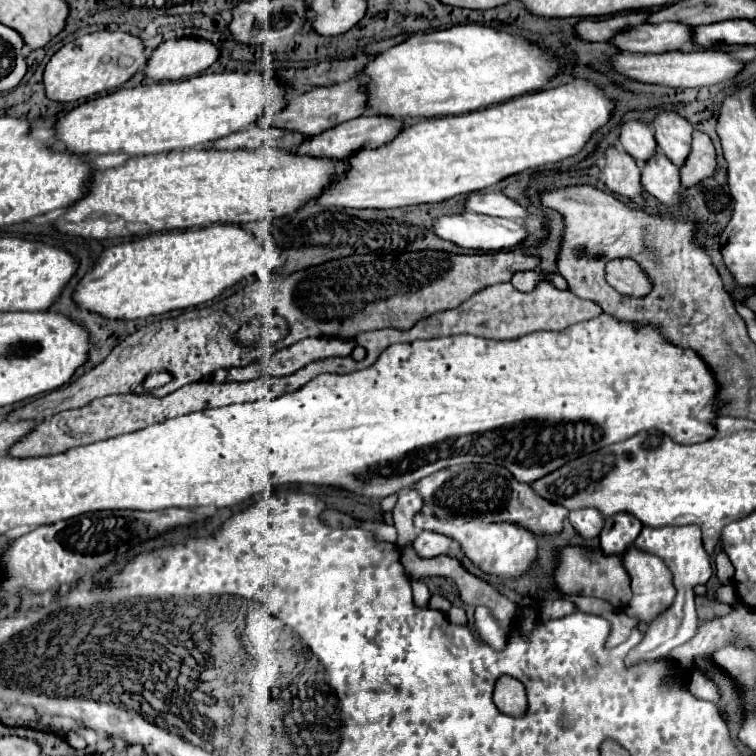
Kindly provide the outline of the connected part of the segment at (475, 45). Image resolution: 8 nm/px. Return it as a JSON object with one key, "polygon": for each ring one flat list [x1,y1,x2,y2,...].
{"polygon":[[458,24,430,34,414,34,372,58,356,76,366,90,366,112,390,118,434,118,456,116,488,108,526,92,540,90,558,72,558,60,552,54,522,38,480,24]]}

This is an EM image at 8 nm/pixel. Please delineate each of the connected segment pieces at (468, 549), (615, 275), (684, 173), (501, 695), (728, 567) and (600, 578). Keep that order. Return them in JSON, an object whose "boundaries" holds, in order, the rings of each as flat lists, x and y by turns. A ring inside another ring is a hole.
{"boundaries":[[[418,512,414,518,414,526,420,530,434,530,440,534,450,534,454,540,458,540,462,544,464,554,480,570,494,574,494,576,518,578,520,574,528,572,528,568,534,564,536,552,538,552,538,536,514,522,466,522,462,526,454,526,452,522,440,522,432,514]],[[616,258,606,264,606,282,626,296,646,296,652,290,650,276,630,258]],[[694,130,692,150,680,170,682,186,690,188,690,186,698,184,700,180,710,178,710,172,714,172,714,168,716,168,716,152,714,152,712,140,708,138,708,134]],[[504,675,500,677,494,687,493,701,498,710,510,716,522,716,526,712,526,692,522,682]],[[718,552,715,559,715,565,716,576,718,580,720,580,720,584,731,583,734,575,734,567,732,566,725,552]],[[566,546,558,554,554,576,556,576,556,584,562,592,596,596,596,598,608,600,614,608,626,608,632,598,630,578,622,566,622,560,614,554,604,554,602,550,590,550,590,548,582,548,582,546]]]}

